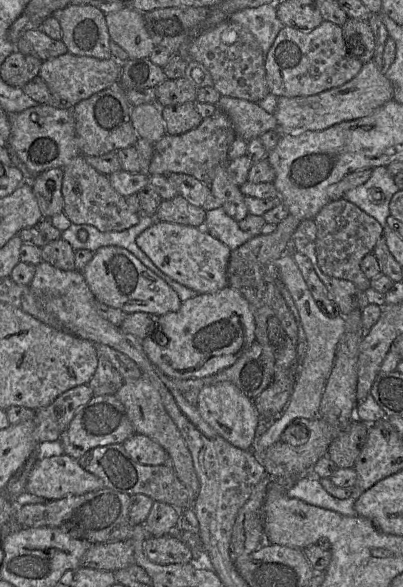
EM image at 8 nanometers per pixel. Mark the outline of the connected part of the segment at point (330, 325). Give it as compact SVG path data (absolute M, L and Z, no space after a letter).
M291 252L285 253L277 260L277 268L279 270L280 280L288 289L298 309L306 335L307 351L303 360L298 362L297 380L291 397L280 418L277 419L260 438L255 438L253 442L251 451L256 457L261 456L261 453L263 453L265 449L277 442L285 428L296 418L313 419L318 417L323 391L334 364L336 349L346 330L346 320L344 316L328 317L321 311L312 297Z

